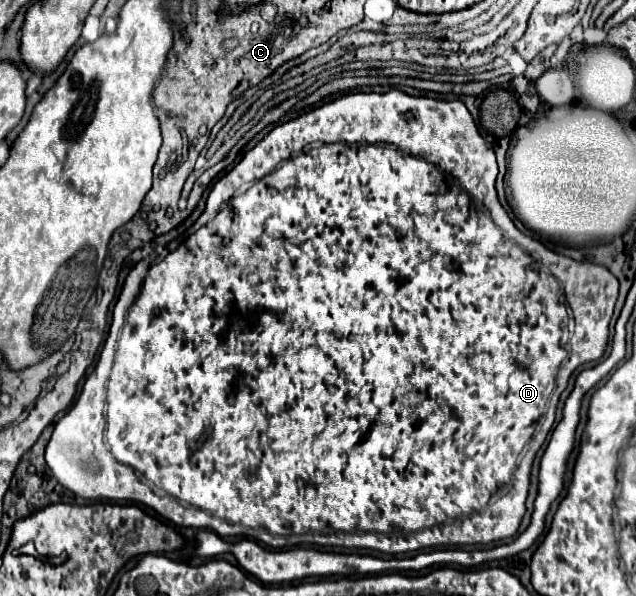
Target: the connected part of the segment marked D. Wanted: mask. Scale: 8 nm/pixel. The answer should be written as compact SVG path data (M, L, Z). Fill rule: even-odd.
M391 89L391 91L387 91L387 93L347 93L347 95L341 95L341 97L337 97L337 99L335 99L335 101L329 101L329 103L325 103L325 105L321 105L321 107L317 107L317 109L313 109L313 111L309 111L309 113L305 113L305 115L301 115L301 117L297 117L297 119L293 119L293 121L287 121L287 123L283 123L283 125L277 125L277 127L275 127L275 129L273 129L273 131L271 131L271 133L269 133L269 135L267 135L267 137L265 137L265 139L263 139L263 141L261 141L261 143L257 143L257 145L255 145L255 147L253 147L253 149L251 149L251 151L247 151L247 153L245 153L245 157L243 157L243 159L241 159L241 161L239 161L239 163L237 163L237 165L235 165L235 167L233 167L233 169L231 169L231 171L229 171L229 173L227 173L227 175L223 175L223 177L221 177L221 179L219 179L219 181L217 181L217 183L215 183L215 185L213 185L213 189L211 189L211 193L209 193L209 197L207 197L207 205L205 205L205 209L204 209L204 211L203 211L203 213L202 213L202 214L201 214L201 216L200 216L200 217L199 217L199 218L198 218L198 219L197 219L197 221L196 221L196 222L195 222L195 223L194 223L194 224L193 224L193 225L192 225L192 226L191 226L191 227L190 227L190 228L189 228L189 229L188 229L188 230L187 230L187 231L186 231L186 232L185 232L185 234L184 234L184 236L183 236L183 237L188 237L188 236L190 236L190 235L191 235L191 234L193 234L193 235L191 235L191 237L189 237L189 239L187 239L187 241L185 241L185 243L181 243L181 245L179 245L179 247L177 247L177 249L175 249L175 251L173 251L173 253L169 253L169 255L167 255L167 257L165 257L165 259L163 259L163 261L161 261L161 263L157 263L157 265L153 265L153 267L151 267L151 269L149 269L149 259L143 259L143 261L139 261L139 263L137 263L137 264L136 264L136 265L135 265L135 266L134 266L134 267L133 267L133 268L132 268L132 269L131 269L131 271L129 271L129 275L127 275L127 279L125 279L125 281L123 281L123 286L122 286L122 287L121 287L121 293L119 293L119 297L117 297L117 303L115 303L115 309L113 309L113 315L112 315L112 322L111 322L111 325L110 325L110 330L109 330L109 334L108 334L108 337L107 337L107 339L106 339L106 341L105 341L105 344L104 344L104 345L103 345L103 351L101 351L101 357L99 357L99 361L97 361L97 365L95 365L95 369L93 369L93 373L91 373L91 375L89 375L89 377L87 377L87 379L85 379L85 385L83 385L83 391L81 391L81 395L79 395L79 399L77 399L77 401L75 401L75 405L73 405L73 407L71 407L71 409L69 409L69 413L65 413L65 417L63 417L63 419L61 419L61 421L59 421L59 423L57 423L57 425L55 425L55 431L53 431L53 435L51 435L51 439L49 439L49 443L47 443L47 449L45 449L45 461L47 461L47 465L49 465L49 469L51 469L51 471L53 471L53 475L55 475L55 477L57 477L57 481L59 481L59 483L61 483L61 485L63 485L63 487L67 487L67 489L71 489L71 491L73 491L73 493L75 493L75 495L79 495L79 497L83 497L83 499L103 499L103 497L105 497L105 499L123 499L123 501L133 501L133 503L141 503L141 505L145 505L145 507L151 507L151 509L153 509L153 511L155 511L155 513L157 513L157 515L159 515L159 517L163 517L163 519L165 519L165 521L169 521L169 523L173 523L173 525L177 525L177 527L197 527L197 529L205 529L205 527L207 527L207 529L211 529L211 531L215 531L215 533L217 533L217 535L221 535L221 537L247 537L247 539L257 539L257 541L259 541L259 543L263 543L263 545L269 545L269 547L273 547L273 549L283 549L283 547L299 547L299 545L329 545L329 547L345 547L345 549L373 549L373 551L379 551L379 553L389 553L389 555L397 555L397 553L405 553L405 537L403 537L403 535L399 535L399 537L397 537L397 535L391 535L391 533L415 533L415 539L417 539L417 549L431 549L431 547L459 547L459 545L485 545L485 543L491 543L491 541L499 541L499 539L507 539L507 537L511 537L511 535L515 535L515 533L517 533L517 529L519 529L519 523L521 523L521 519L523 519L523 516L524 516L524 515L525 515L525 501L527 501L527 493L529 493L529 477L531 477L531 465L533 465L533 459L535 459L535 455L537 455L537 451L539 451L539 449L541 449L541 445L543 445L543 443L545 443L545 435L547 435L547 433L549 433L549 431L551 431L551 427L553 427L553 423L555 423L555 419L554 419L554 414L555 414L555 411L556 411L556 408L557 408L557 404L558 404L558 401L559 401L559 395L561 395L561 393L563 393L563 391L565 391L565 389L567 389L567 381L569 381L569 377L571 377L571 373L573 373L573 371L575 371L575 369L577 369L577 367L579 367L579 365L583 365L583 363L589 363L589 361L597 361L597 359L601 359L601 357L603 357L603 353L605 353L605 349L607 349L607 341L609 341L609 321L611 321L611 317L613 317L613 307L615 307L615 301L617 301L617 293L619 293L619 281L617 281L617 277L615 277L615 275L613 275L613 273L611 273L611 271L609 271L609 269L607 269L607 267L601 267L601 265L593 265L593 263L587 263L587 261L573 261L573 259L569 259L569 257L563 257L563 255L559 255L559 253L553 253L553 251L549 251L549 249L547 249L547 247L543 247L543 245L541 245L541 243L539 243L539 241L535 241L535 239L531 239L531 237L527 237L527 235L523 235L523 233L521 233L521 231L519 231L519 229L515 229L515 225L513 225L513 221L511 221L511 219L509 219L509 215L507 215L507 211L505 211L505 209L503 209L503 207L501 207L501 203L499 203L499 201L497 201L497 191L495 191L495 177L497 177L497 161L495 161L495 151L493 151L493 145L491 145L491 143L489 143L489 141L485 141L485 139L483 139L483 137L481 137L481 133L479 133L479 129L477 129L477 125L475 125L475 121L473 121L473 117L471 117L471 113L469 113L469 111L467 111L467 107L465 107L465 105L463 105L463 103L461 103L461 101L459 101L459 99L453 99L453 101L445 101L445 99L431 99L431 97L413 97L413 95L407 95L407 93L403 93L403 91L399 91L399 89ZM347 143L389 143L389 145L395 145L395 147L399 147L399 149L391 149L391 147L383 147L383 145L363 145L363 147L359 147L359 145L347 145ZM254 181L257 181L257 183L255 183L255 185L253 185L253 187L251 187L251 189L249 189L249 191L245 191L245 193L243 193L243 195L237 195L237 197L234 197L234 196L235 196L235 195L236 195L236 191L237 191L237 190L238 190L238 189L239 189L239 187L240 187L240 186L241 186L241 185L243 185L243 184L245 184L245 183L253 183L253 182L254 182Z

